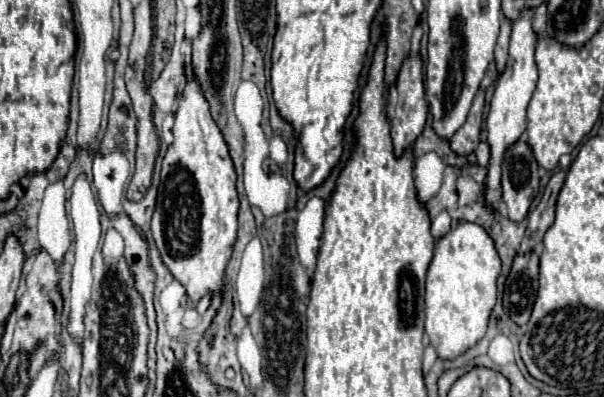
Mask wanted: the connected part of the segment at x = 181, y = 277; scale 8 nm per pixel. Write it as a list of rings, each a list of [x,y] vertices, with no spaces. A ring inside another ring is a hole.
[[[192,75],[186,79],[184,89],[178,93],[178,109],[174,111],[174,141],[168,147],[162,161],[162,177],[158,187],[156,211],[152,217],[152,235],[164,265],[170,269],[172,277],[180,281],[192,303],[198,303],[204,295],[218,297],[224,287],[224,271],[232,257],[232,247],[236,243],[238,231],[238,191],[236,191],[236,171],[228,151],[228,143],[216,121],[210,115],[210,105],[200,89],[198,79]]]

